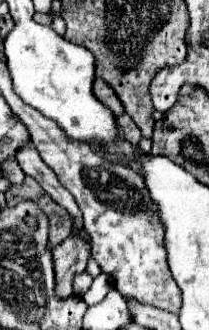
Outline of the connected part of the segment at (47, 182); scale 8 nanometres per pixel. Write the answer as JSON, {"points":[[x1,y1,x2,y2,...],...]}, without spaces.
{"points":[[28,140,26,146,18,148,16,154,16,162,20,164,20,168,24,170,24,174,32,176,50,198,54,198,54,202,58,202,62,208,68,210,68,214,72,216,72,234,78,234,78,230,82,230,82,212,78,210,78,204,74,202,74,198,70,198,70,192,58,182,56,174,42,162,40,154,34,150,34,144]]}

